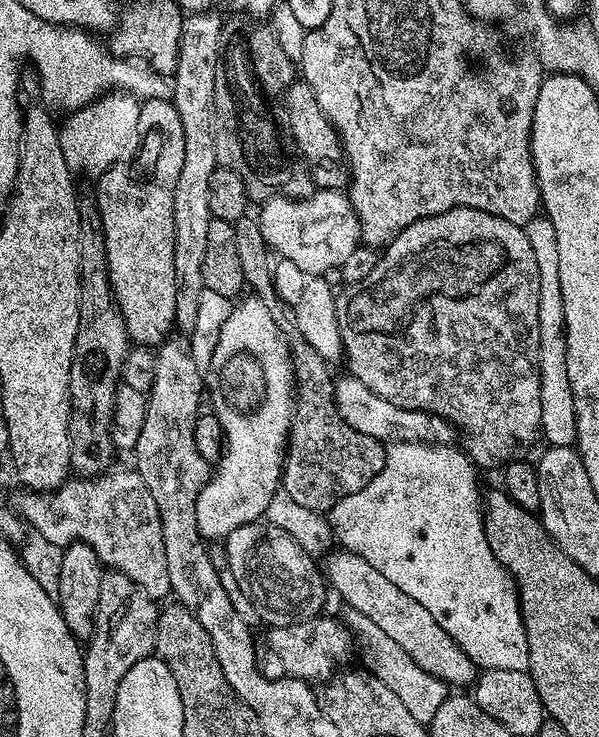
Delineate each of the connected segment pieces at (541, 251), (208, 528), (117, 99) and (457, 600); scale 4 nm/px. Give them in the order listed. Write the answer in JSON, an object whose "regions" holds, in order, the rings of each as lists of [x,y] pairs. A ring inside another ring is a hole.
{"regions":[[[[538,214],[534,219],[523,225],[526,238],[530,238],[530,246],[534,250],[534,262],[538,262],[538,330],[540,331],[540,345],[538,346],[538,362],[540,363],[540,393],[542,394],[542,422],[540,431],[543,439],[548,439],[547,443],[553,448],[571,448],[576,442],[576,431],[578,422],[576,421],[576,411],[574,410],[574,390],[570,390],[570,378],[566,370],[566,334],[564,333],[564,307],[562,306],[562,282],[558,278],[558,234],[554,234],[554,222],[547,216]]],[[[250,298],[247,304],[238,303],[224,319],[217,348],[214,350],[211,369],[211,411],[215,413],[226,437],[226,449],[211,473],[211,480],[198,494],[195,531],[209,541],[231,537],[238,526],[257,523],[265,515],[270,500],[282,484],[282,469],[286,459],[294,407],[294,381],[292,360],[278,326],[270,318],[270,310],[258,299]]],[[[109,92],[94,103],[76,109],[59,129],[59,146],[62,148],[67,168],[75,177],[86,176],[98,180],[100,176],[111,171],[116,162],[133,156],[142,143],[140,131],[139,99],[129,96],[127,92]]],[[[414,440],[389,443],[384,454],[384,469],[365,488],[358,490],[358,494],[350,494],[346,498],[342,498],[342,502],[338,502],[332,508],[330,513],[332,534],[343,551],[353,552],[366,558],[366,562],[370,562],[370,566],[374,566],[374,570],[378,570],[378,574],[384,575],[389,582],[394,582],[394,586],[398,586],[398,590],[402,590],[402,594],[410,594],[410,598],[414,598],[414,602],[422,602],[422,606],[426,606],[426,610],[430,610],[430,614],[434,614],[434,618],[442,626],[442,630],[446,630],[458,642],[458,646],[462,646],[462,650],[469,656],[477,669],[493,668],[494,670],[527,672],[528,630],[524,627],[524,615],[520,613],[520,593],[516,587],[516,581],[509,577],[507,571],[498,562],[498,558],[490,550],[490,542],[484,533],[486,508],[482,503],[480,480],[476,475],[478,475],[476,465],[468,459],[463,451],[455,452],[452,446],[431,445]]]]}

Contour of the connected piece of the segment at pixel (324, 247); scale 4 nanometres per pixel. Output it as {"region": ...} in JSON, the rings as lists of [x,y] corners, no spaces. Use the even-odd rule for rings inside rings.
{"region":[[[317,190],[312,196],[305,196],[303,200],[287,200],[274,198],[263,201],[259,205],[258,219],[262,238],[267,242],[269,249],[276,252],[284,260],[289,260],[300,272],[308,274],[328,274],[331,270],[339,270],[344,261],[356,248],[362,244],[360,239],[360,223],[356,211],[352,209],[352,201],[340,190]]]}

